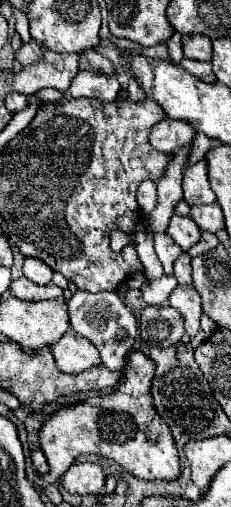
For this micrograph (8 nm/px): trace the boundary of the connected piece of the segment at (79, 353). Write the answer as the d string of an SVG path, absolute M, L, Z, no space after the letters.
M67 330L67 334L63 334L55 346L51 346L51 352L55 356L57 368L65 374L81 374L101 364L99 350L75 330Z

